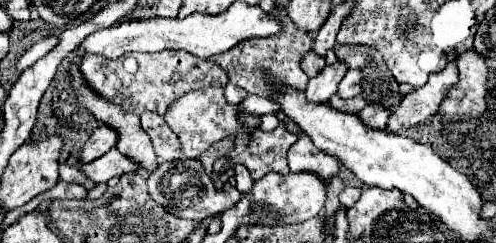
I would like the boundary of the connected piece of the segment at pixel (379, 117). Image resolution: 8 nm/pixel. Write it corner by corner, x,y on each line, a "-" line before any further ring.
367,103
365,109
359,113
359,119
363,119
363,123
369,125
371,129
385,129
389,115
391,115
391,111
383,109
383,105

